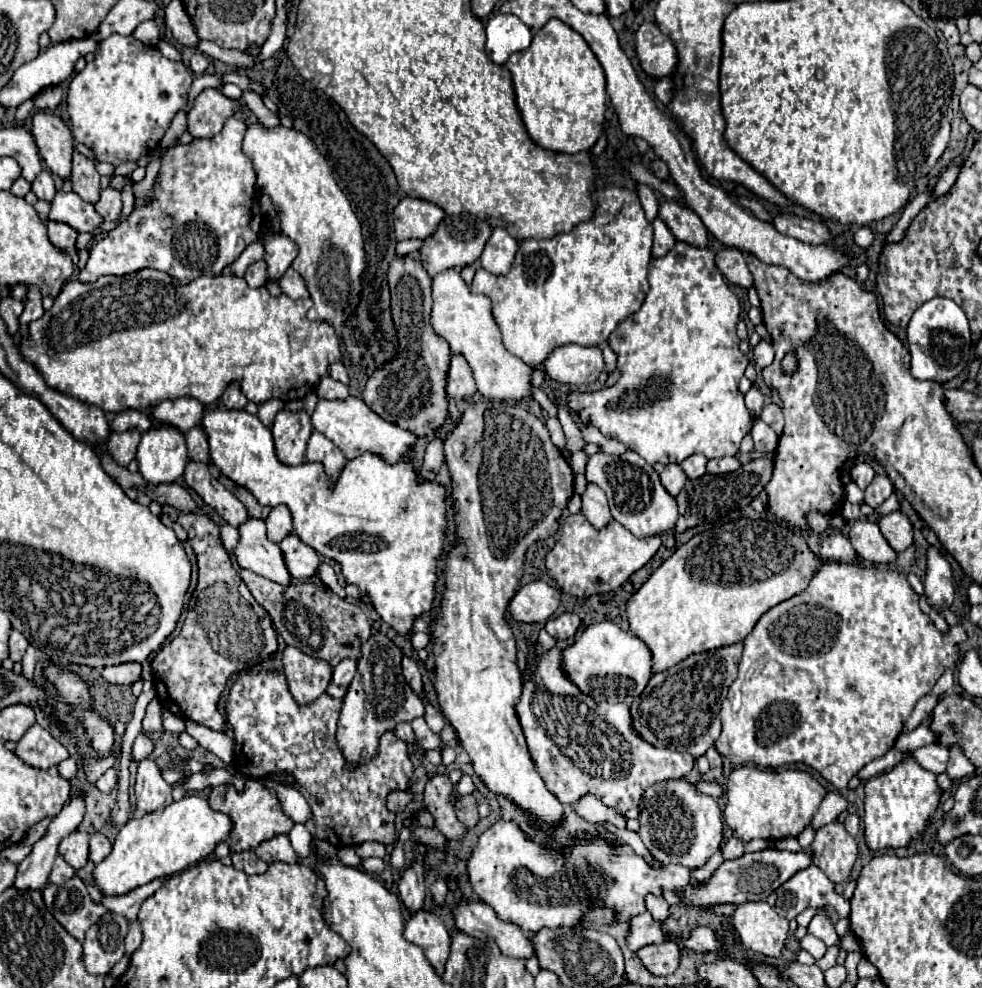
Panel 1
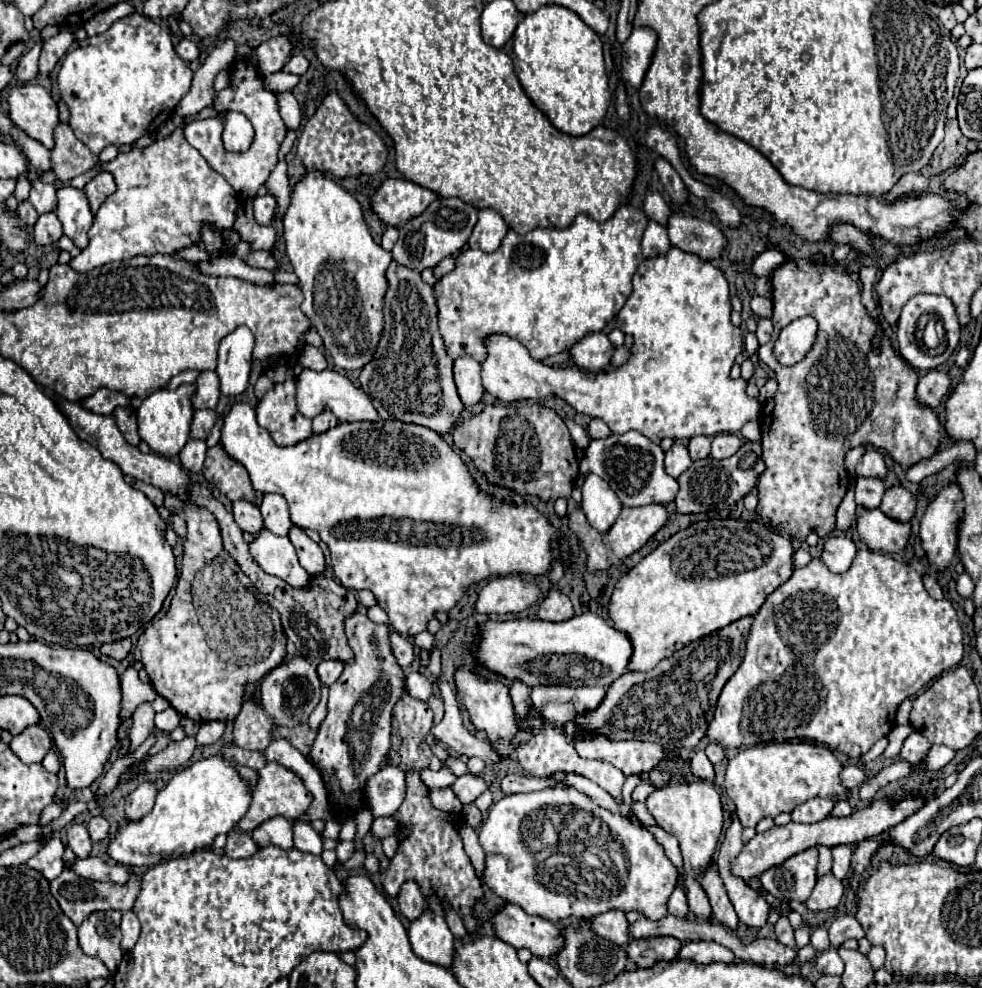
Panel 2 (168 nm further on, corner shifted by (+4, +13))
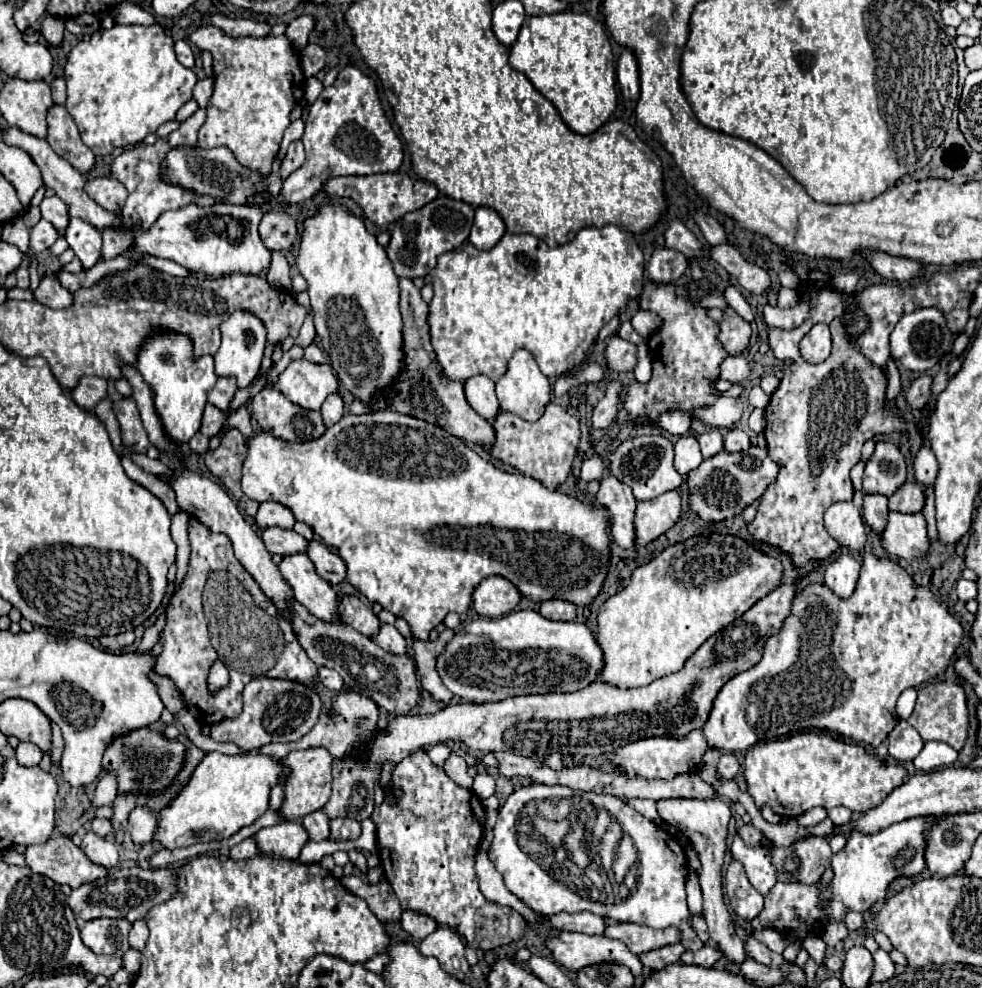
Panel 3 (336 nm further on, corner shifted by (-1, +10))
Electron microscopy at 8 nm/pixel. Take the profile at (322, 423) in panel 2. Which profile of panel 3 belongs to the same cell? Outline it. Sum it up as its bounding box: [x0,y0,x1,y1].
[321,394,343,426]

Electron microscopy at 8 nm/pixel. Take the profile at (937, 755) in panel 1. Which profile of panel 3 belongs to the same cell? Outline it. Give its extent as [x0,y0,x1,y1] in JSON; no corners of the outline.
[889,720,923,762]

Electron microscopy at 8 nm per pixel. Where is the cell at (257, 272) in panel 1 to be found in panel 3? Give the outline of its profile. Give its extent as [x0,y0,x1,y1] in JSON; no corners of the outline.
[259,212,299,252]

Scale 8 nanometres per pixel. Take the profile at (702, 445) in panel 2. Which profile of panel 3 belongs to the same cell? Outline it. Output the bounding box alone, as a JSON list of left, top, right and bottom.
[699,428,723,458]

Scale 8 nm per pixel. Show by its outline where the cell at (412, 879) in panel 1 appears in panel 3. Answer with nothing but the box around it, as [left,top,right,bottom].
[401,910,437,940]

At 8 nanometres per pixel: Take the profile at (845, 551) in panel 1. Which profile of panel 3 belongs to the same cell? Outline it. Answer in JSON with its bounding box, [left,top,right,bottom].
[825,554,859,598]

